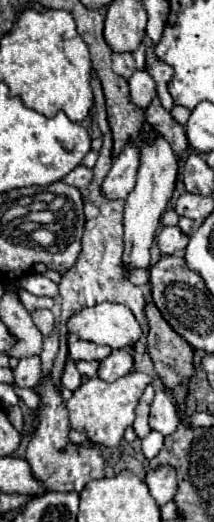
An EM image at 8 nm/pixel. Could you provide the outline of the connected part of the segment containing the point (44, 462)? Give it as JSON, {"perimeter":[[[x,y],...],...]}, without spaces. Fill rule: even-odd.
{"perimeter":[[[52,377],[40,379],[40,383],[34,387],[34,391],[40,397],[40,409],[36,411],[36,429],[32,433],[32,439],[26,447],[26,461],[32,469],[32,475],[44,485],[46,493],[52,491],[76,491],[80,493],[88,481],[104,477],[106,457],[96,445],[74,445],[68,439],[70,433],[70,421],[68,421],[68,409],[62,399],[62,385],[54,383]]]}

